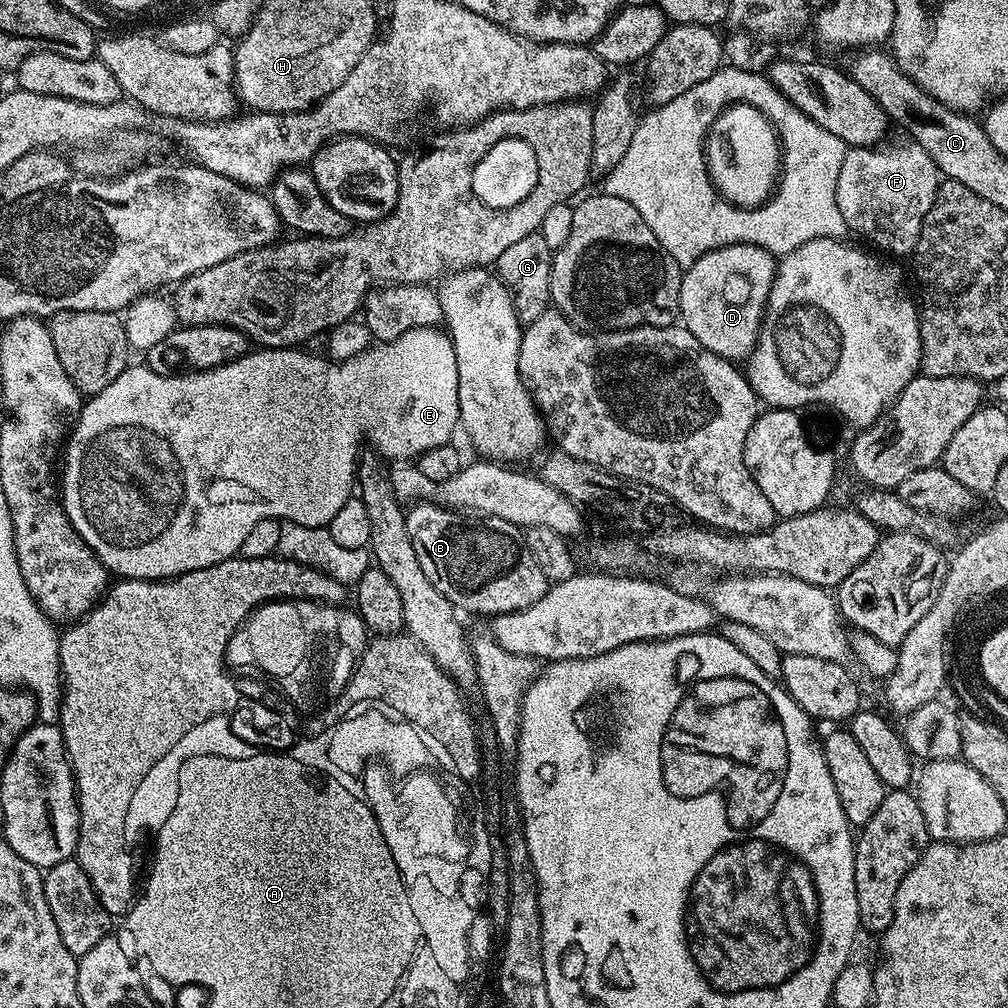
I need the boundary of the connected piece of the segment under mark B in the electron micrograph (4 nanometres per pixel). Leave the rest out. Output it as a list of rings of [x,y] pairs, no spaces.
[[[416,502],[407,509],[406,530],[410,530],[410,542],[414,542],[414,554],[418,554],[426,578],[461,613],[478,612],[491,618],[500,612],[522,610],[534,606],[549,590],[550,582],[534,554],[530,554],[524,532],[517,524]]]

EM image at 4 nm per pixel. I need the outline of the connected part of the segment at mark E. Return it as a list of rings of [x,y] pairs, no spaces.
[[[439,327],[406,330],[406,334],[402,334],[398,338],[373,343],[366,351],[358,353],[357,356],[351,356],[349,360],[341,360],[339,362],[331,358],[325,358],[323,355],[321,355],[322,357],[307,356],[306,353],[300,351],[304,350],[301,350],[296,346],[290,348],[261,347],[259,350],[249,350],[244,356],[238,357],[237,360],[228,361],[225,364],[218,365],[217,368],[188,370],[186,371],[188,373],[186,373],[185,376],[174,376],[178,374],[166,374],[170,376],[163,376],[162,373],[155,372],[152,368],[136,368],[136,366],[130,366],[122,374],[118,374],[118,378],[114,378],[114,382],[110,382],[110,386],[106,386],[106,390],[102,390],[97,396],[91,397],[91,399],[81,407],[80,416],[72,426],[72,431],[66,441],[66,447],[63,449],[62,456],[70,456],[70,451],[72,451],[74,460],[78,460],[78,458],[82,456],[82,452],[86,450],[86,446],[88,446],[90,450],[96,450],[96,448],[100,446],[100,450],[106,452],[104,486],[88,484],[90,488],[96,490],[96,496],[98,496],[98,504],[100,504],[100,508],[98,508],[96,512],[92,512],[90,508],[86,508],[86,518],[84,518],[84,520],[86,520],[86,522],[106,522],[106,524],[102,524],[102,526],[106,526],[106,530],[98,530],[98,532],[106,532],[106,540],[110,540],[110,544],[108,544],[108,542],[104,542],[104,544],[96,544],[96,548],[94,549],[94,546],[90,546],[90,550],[94,550],[96,557],[107,566],[111,573],[114,573],[117,577],[125,580],[167,580],[173,576],[181,576],[187,572],[202,570],[206,566],[214,566],[218,562],[226,562],[227,560],[233,559],[233,557],[241,551],[247,535],[250,534],[251,530],[253,530],[258,522],[272,517],[276,517],[276,519],[281,522],[301,524],[304,528],[323,528],[330,522],[330,518],[334,511],[334,502],[349,499],[349,497],[353,495],[354,481],[358,476],[358,453],[361,451],[360,439],[362,439],[363,436],[373,444],[369,445],[371,445],[371,447],[375,449],[385,461],[412,462],[422,454],[426,454],[426,450],[434,450],[438,446],[449,443],[449,441],[453,439],[452,435],[454,435],[455,432],[458,432],[458,425],[460,422],[460,407],[458,406],[458,366],[456,365],[456,359],[454,358],[452,337],[448,335],[447,331],[441,330]]]

